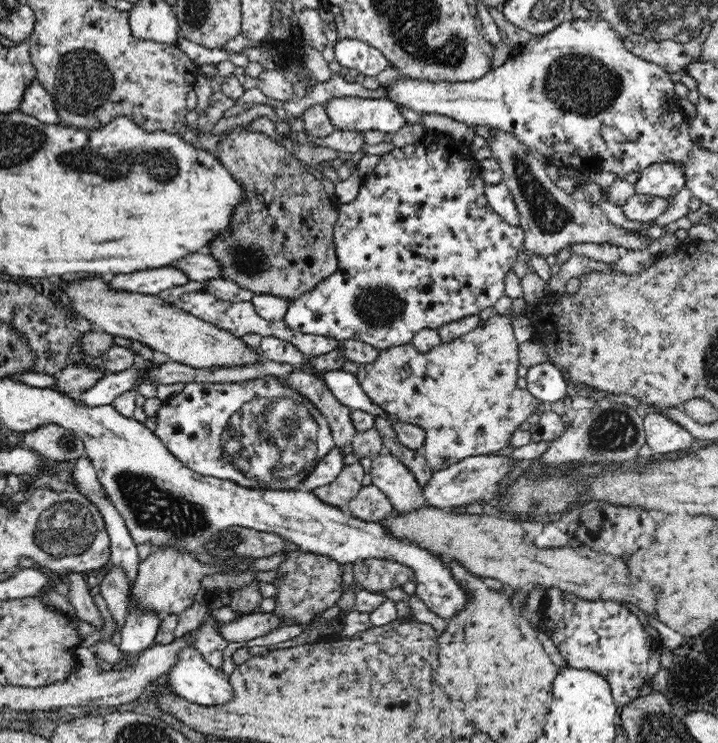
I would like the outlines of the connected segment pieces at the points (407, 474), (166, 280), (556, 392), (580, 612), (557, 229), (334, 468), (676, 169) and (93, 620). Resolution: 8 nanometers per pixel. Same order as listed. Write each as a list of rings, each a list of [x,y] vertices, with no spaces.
[[[380,453],[372,461],[371,473],[372,484],[386,494],[395,514],[405,515],[430,506],[416,477],[394,455]]]
[[[174,266],[136,270],[130,274],[108,276],[108,285],[114,291],[133,292],[143,295],[159,295],[166,288],[182,286],[188,282],[188,275]]]
[[[549,362],[530,367],[526,374],[526,390],[538,402],[556,402],[567,394],[566,380],[557,366]]]
[[[550,588],[547,593],[543,616],[545,626],[552,631],[550,640],[556,645],[559,653],[568,660],[569,666],[602,675],[610,685],[612,698],[618,709],[622,709],[636,697],[640,697],[642,687],[650,684],[654,675],[661,668],[661,646],[658,638],[648,634],[638,617],[618,601],[583,600],[558,588]]]
[[[488,127],[494,134],[494,137],[484,138],[488,141],[491,148],[491,158],[498,162],[500,169],[503,171],[503,181],[507,184],[510,194],[514,197],[520,215],[520,227],[524,230],[525,238],[523,246],[532,255],[544,257],[557,256],[557,254],[568,246],[578,244],[578,242],[593,242],[608,244],[619,247],[622,251],[641,251],[648,248],[654,239],[643,236],[630,230],[625,230],[616,224],[612,224],[605,213],[602,212],[600,206],[584,201],[578,195],[566,193],[554,182],[546,172],[549,162],[545,162],[544,158],[538,158],[536,152],[530,151],[521,140],[516,138],[512,133],[506,133],[492,127]]]
[[[335,446],[310,470],[308,476],[304,476],[300,489],[313,491],[315,488],[330,484],[342,471],[343,456],[341,448]]]
[[[652,164],[640,173],[634,182],[634,194],[673,197],[684,188],[681,164]]]
[[[69,573],[60,577],[70,584],[69,602],[74,606],[77,617],[90,623],[99,632],[104,632],[106,630],[104,617],[99,613],[81,573]]]

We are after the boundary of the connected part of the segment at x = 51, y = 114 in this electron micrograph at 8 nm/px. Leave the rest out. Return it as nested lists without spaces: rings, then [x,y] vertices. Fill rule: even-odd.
[[[34,81],[26,90],[26,98],[24,98],[20,110],[26,115],[40,120],[43,124],[65,127],[58,117],[51,94],[43,88],[39,81]]]

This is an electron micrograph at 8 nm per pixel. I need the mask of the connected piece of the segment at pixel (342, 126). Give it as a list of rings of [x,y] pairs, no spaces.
[[[337,97],[328,100],[324,106],[335,131],[352,130],[365,134],[376,130],[394,134],[406,123],[397,104],[391,100]]]

